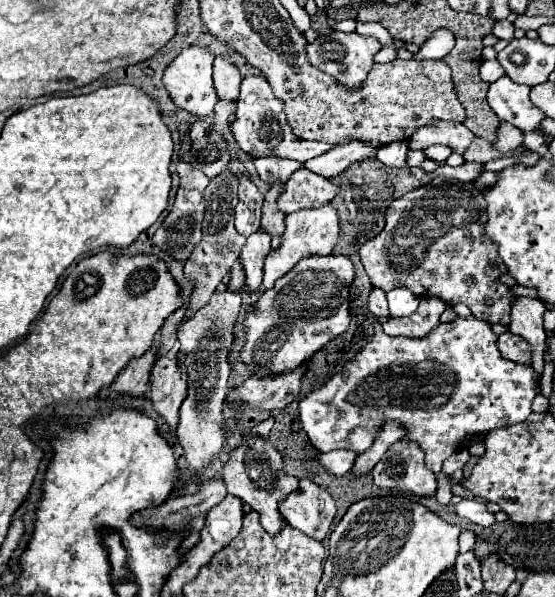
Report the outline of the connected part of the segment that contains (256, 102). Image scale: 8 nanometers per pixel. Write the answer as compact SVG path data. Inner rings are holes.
M247 76L241 82L241 96L237 98L237 120L231 124L231 132L235 140L239 142L241 150L251 156L251 158L261 158L267 154L275 154L279 158L291 158L299 162L307 162L309 158L315 158L323 152L327 152L331 146L321 144L321 142L309 142L309 140L299 140L291 132L283 104L275 98L269 82L261 76Z

